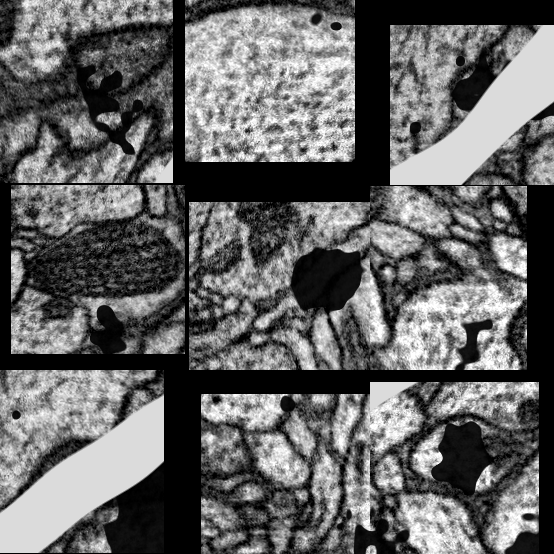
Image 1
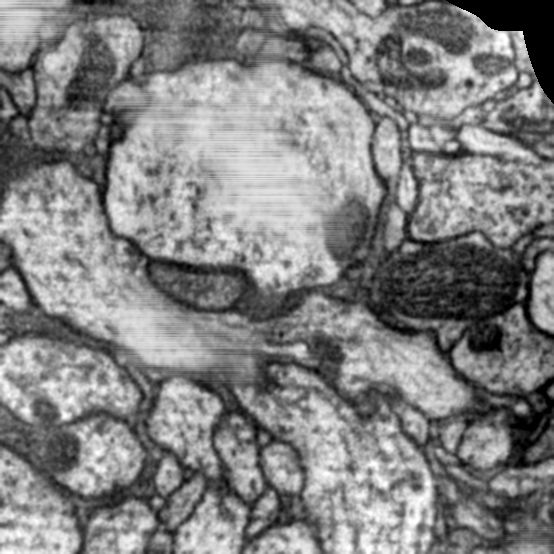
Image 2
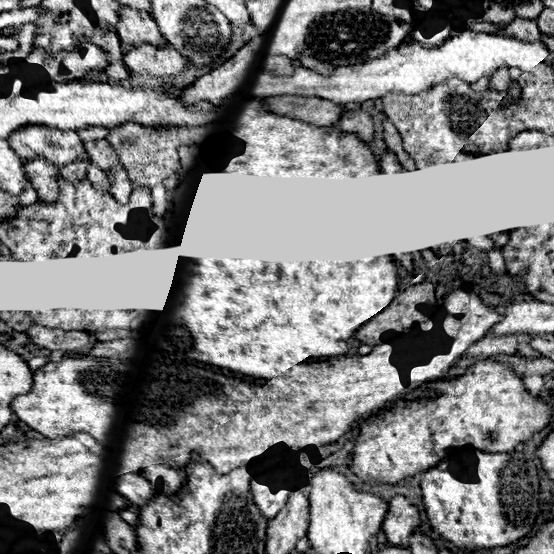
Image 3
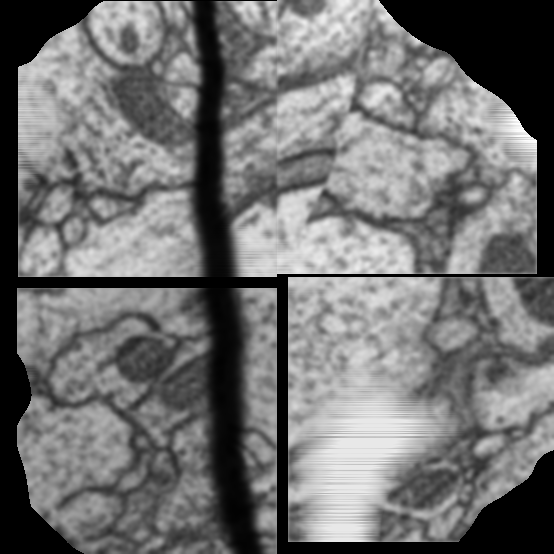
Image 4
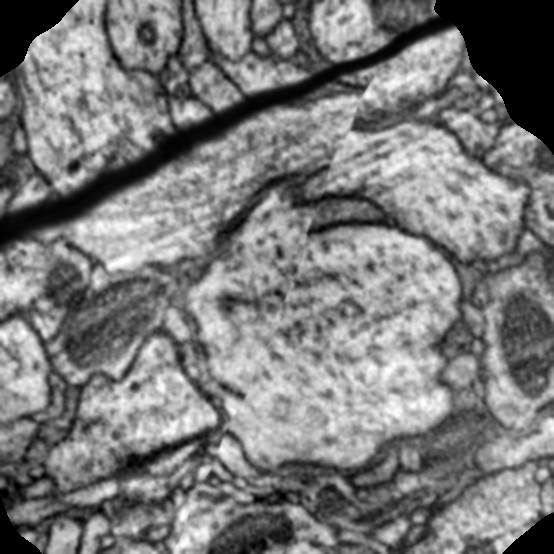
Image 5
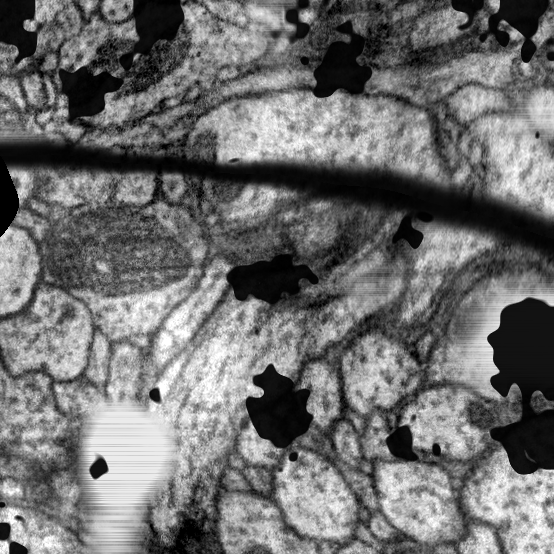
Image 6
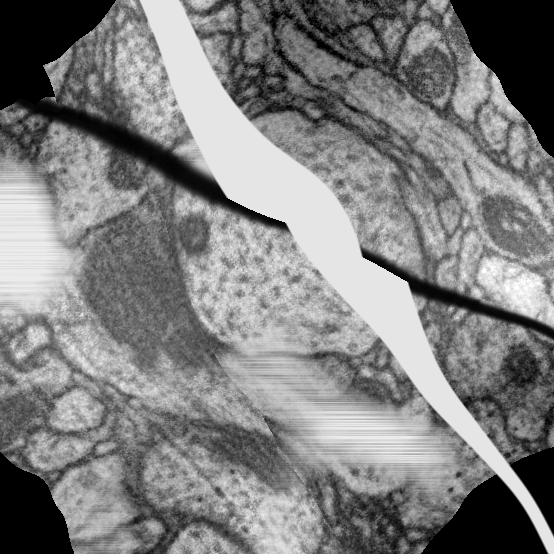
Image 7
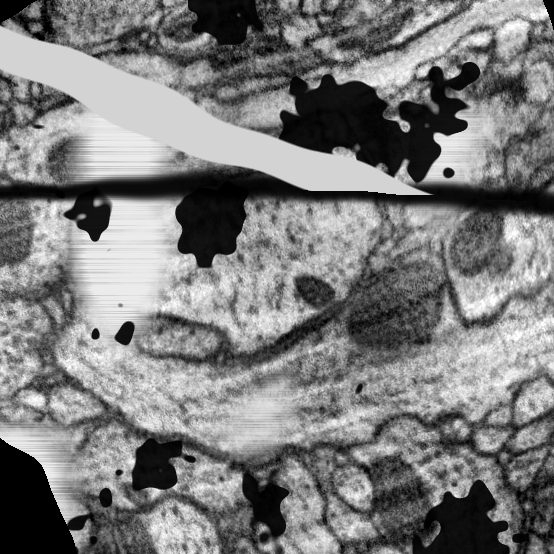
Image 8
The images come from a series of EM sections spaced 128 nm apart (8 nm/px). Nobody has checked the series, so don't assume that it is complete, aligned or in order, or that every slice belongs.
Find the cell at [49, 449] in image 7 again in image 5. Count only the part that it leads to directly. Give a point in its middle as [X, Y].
[209, 84]

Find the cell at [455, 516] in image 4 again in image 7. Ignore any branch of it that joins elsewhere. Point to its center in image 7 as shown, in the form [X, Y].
[519, 144]

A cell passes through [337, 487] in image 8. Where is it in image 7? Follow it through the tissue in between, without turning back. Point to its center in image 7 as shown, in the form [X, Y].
[77, 410]

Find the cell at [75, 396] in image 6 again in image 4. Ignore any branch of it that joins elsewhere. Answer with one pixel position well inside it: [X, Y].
[40, 257]

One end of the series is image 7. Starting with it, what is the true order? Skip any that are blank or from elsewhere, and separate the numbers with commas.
7, 3, 8, 4, 5, 2, 1, 6

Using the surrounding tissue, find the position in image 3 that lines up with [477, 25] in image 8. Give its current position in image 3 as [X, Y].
[5, 120]

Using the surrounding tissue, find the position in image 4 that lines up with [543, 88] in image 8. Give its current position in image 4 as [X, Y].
[154, 528]

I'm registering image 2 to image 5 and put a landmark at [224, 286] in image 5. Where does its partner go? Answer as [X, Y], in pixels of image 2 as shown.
[343, 260]

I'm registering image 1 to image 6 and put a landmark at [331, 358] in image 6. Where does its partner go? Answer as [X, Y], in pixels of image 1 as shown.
[130, 170]

